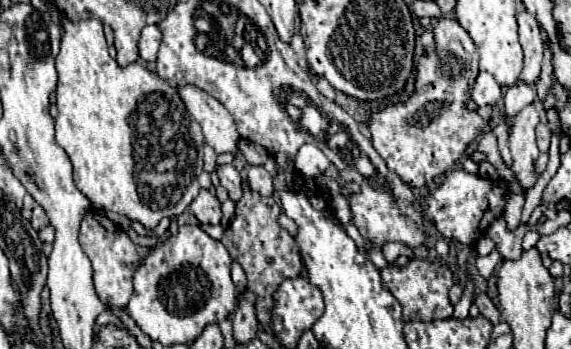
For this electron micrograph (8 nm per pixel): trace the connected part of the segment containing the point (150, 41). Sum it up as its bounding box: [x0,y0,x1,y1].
[140,25,162,63]

